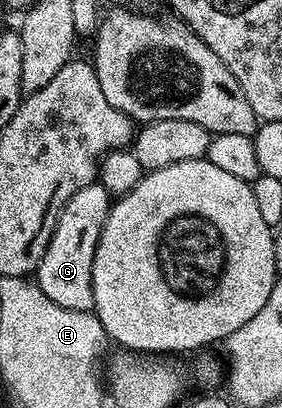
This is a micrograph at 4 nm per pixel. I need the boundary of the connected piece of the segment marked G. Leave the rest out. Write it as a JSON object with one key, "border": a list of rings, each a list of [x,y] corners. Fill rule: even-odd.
{"border":[[[95,182],[84,186],[84,190],[76,190],[58,212],[52,238],[44,250],[44,258],[38,263],[36,281],[48,298],[67,310],[91,311],[94,307],[92,258],[96,258],[96,242],[100,242],[100,230],[104,230],[111,203],[110,191]]]}

